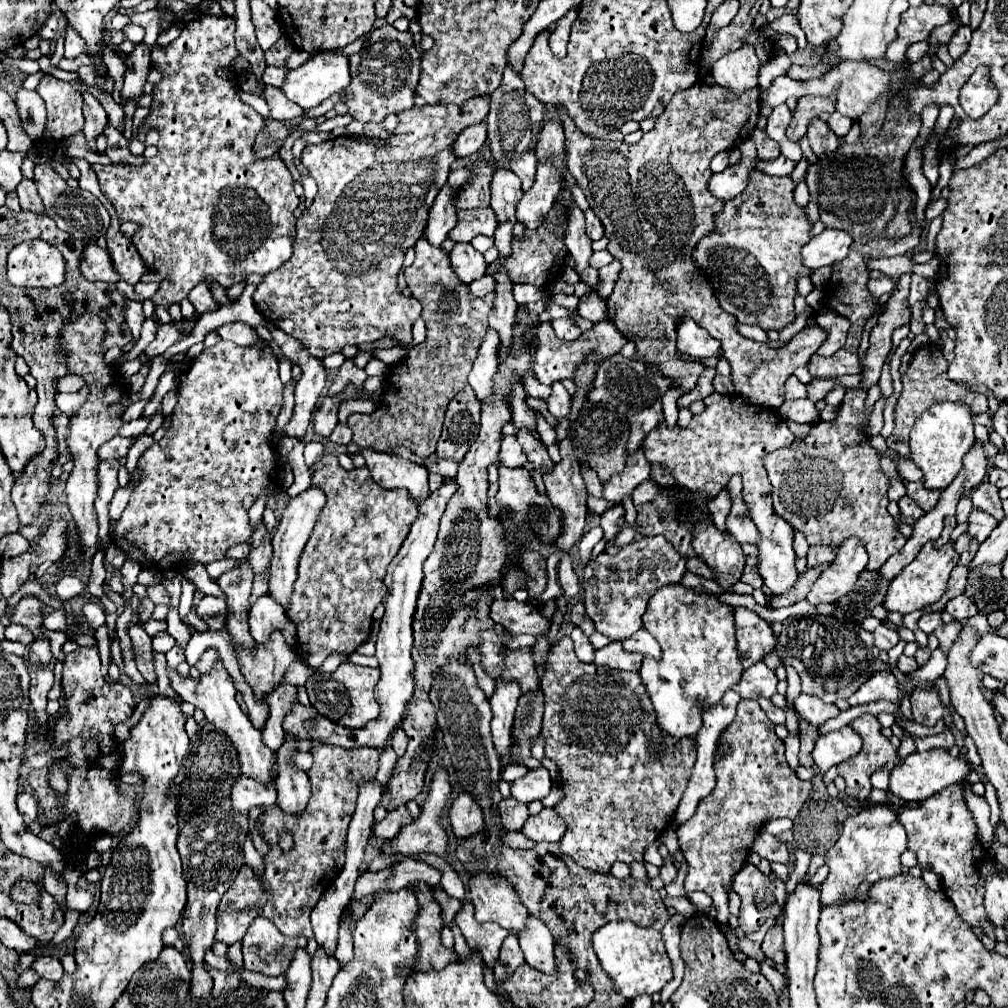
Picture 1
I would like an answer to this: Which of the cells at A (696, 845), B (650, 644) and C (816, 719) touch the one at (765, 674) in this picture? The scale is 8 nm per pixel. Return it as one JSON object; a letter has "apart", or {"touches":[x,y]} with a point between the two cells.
{"A":{"touches":[749,698]},"B":"apart","C":"apart"}

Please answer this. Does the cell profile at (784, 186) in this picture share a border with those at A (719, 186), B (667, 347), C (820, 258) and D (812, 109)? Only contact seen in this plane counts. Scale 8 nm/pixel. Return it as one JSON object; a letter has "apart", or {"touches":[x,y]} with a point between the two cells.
{"A":{"touches":[743,190]},"B":{"touches":[705,274]},"C":{"touches":[801,257]},"D":"apart"}

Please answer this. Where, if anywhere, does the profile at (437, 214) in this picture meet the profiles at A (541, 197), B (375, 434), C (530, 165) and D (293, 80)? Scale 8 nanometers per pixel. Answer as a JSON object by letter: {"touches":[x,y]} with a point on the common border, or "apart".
{"A":"apart","B":{"touches":[429,242]},"C":"apart","D":"apart"}

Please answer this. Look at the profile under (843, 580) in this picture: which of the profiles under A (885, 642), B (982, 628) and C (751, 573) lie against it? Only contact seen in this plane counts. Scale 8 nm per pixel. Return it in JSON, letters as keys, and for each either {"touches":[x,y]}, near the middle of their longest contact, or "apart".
{"A":"apart","B":"apart","C":"apart"}

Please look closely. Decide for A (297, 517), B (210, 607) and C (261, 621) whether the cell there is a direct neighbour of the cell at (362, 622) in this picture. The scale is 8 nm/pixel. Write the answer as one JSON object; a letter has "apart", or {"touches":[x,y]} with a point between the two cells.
{"A":{"touches":[306,541]},"B":"apart","C":{"touches":[286,615]}}

